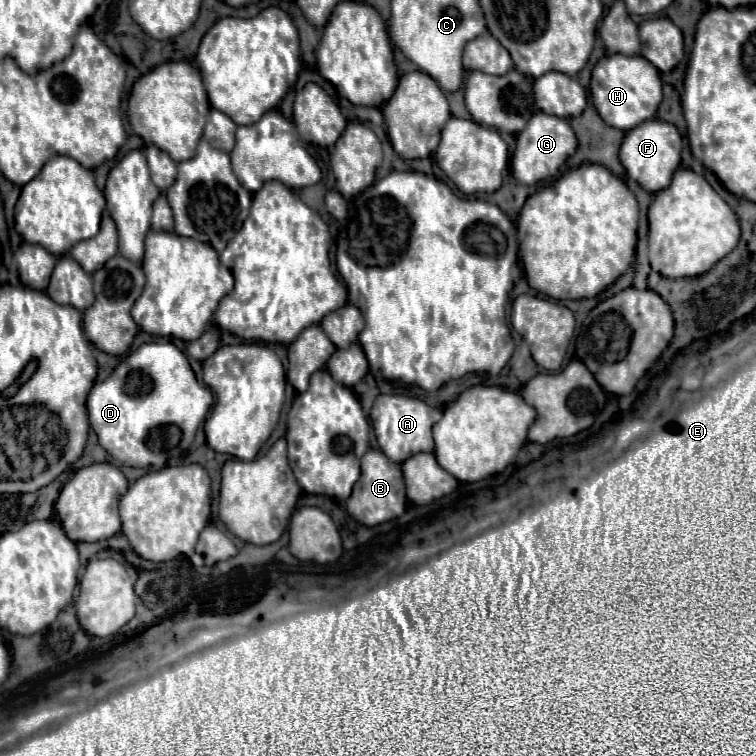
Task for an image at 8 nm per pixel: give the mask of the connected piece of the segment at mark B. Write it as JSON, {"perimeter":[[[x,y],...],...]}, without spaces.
{"perimeter":[[[368,450],[362,456],[362,476],[358,478],[356,490],[352,490],[350,498],[346,500],[346,510],[364,526],[376,526],[402,516],[406,510],[406,490],[400,466],[388,460],[380,450]]]}

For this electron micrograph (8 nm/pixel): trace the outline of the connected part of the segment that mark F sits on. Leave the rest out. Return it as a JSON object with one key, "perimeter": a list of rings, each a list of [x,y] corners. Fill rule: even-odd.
{"perimeter":[[[652,118],[646,120],[644,124],[638,124],[626,134],[620,148],[620,162],[632,180],[636,180],[644,190],[654,194],[668,188],[674,170],[680,166],[680,150],[682,150],[682,138],[676,126]]]}

